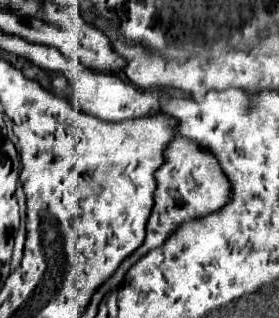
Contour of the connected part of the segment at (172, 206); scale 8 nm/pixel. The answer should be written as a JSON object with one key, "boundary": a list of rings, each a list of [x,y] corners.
{"boundary":[[[179,136],[175,138],[169,148],[165,150],[165,164],[157,170],[157,190],[155,190],[155,206],[151,212],[151,218],[147,222],[147,236],[145,242],[141,244],[141,248],[137,248],[137,252],[133,252],[129,258],[125,258],[121,262],[121,268],[117,268],[117,272],[105,282],[101,284],[101,288],[93,294],[91,302],[97,302],[99,298],[103,298],[103,294],[107,294],[111,288],[115,288],[125,272],[149,250],[161,246],[169,234],[173,234],[173,230],[177,230],[179,224],[183,224],[185,220],[195,220],[195,218],[203,218],[215,210],[221,210],[229,200],[231,200],[231,182],[227,180],[227,176],[221,172],[219,162],[215,160],[215,156],[201,144]]]}

